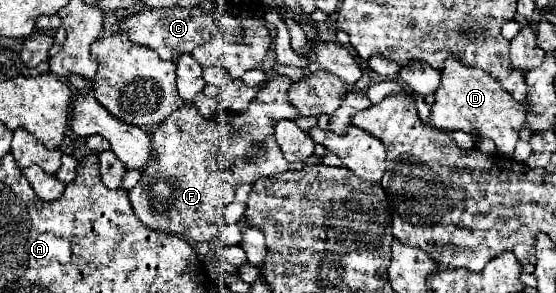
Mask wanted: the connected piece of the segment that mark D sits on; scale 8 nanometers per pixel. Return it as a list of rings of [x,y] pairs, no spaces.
[[[447,58],[441,70],[441,86],[435,92],[435,104],[431,106],[429,124],[443,132],[461,130],[477,138],[491,138],[497,144],[501,156],[511,158],[515,142],[519,138],[519,128],[525,122],[525,106],[521,106],[493,76],[481,68],[463,66],[455,58]]]

